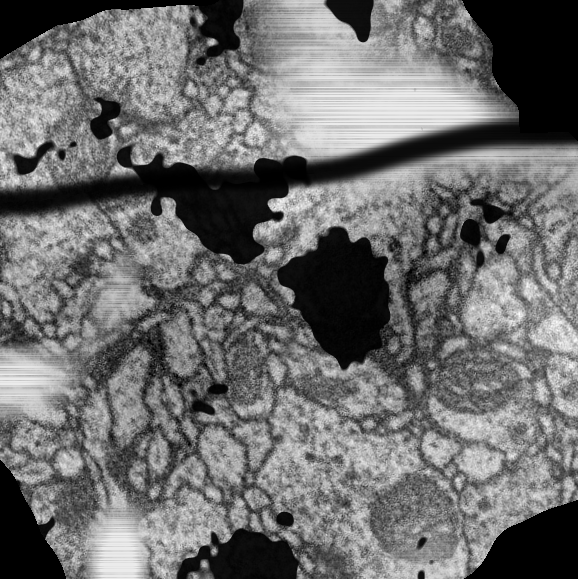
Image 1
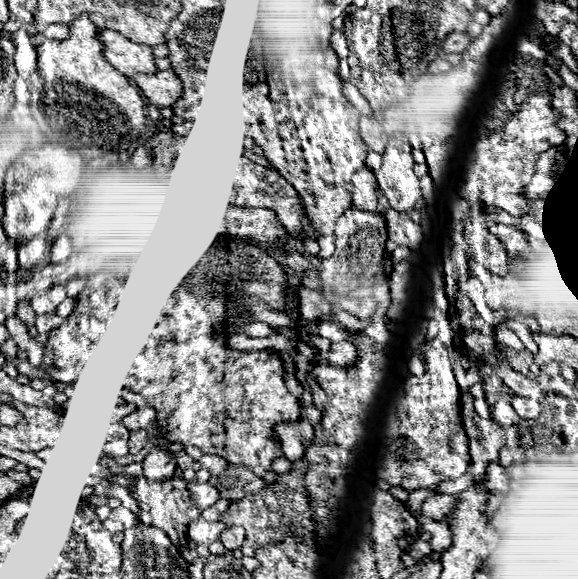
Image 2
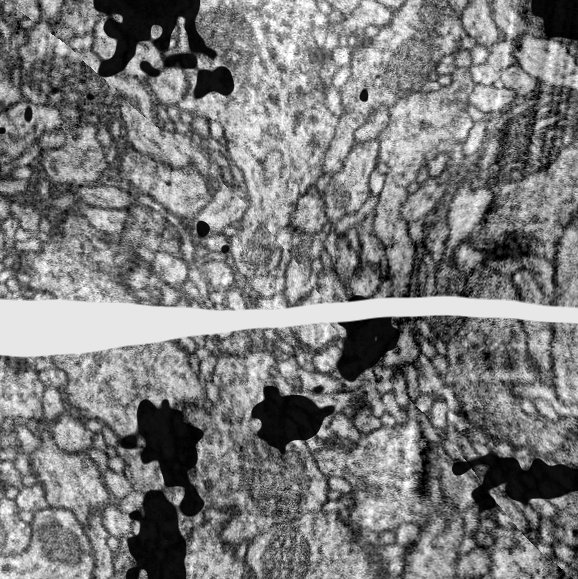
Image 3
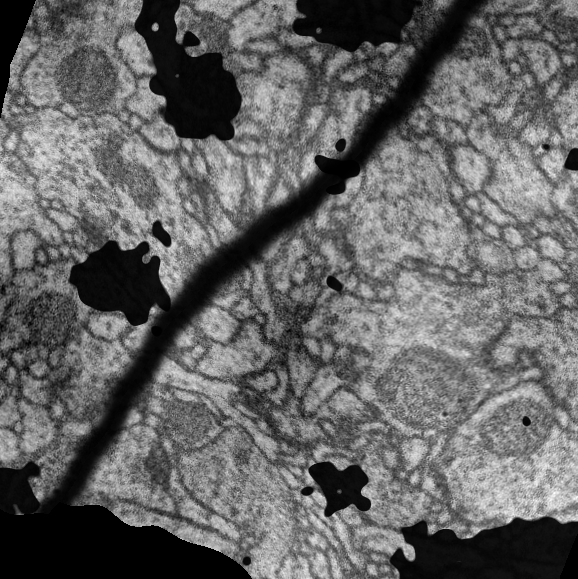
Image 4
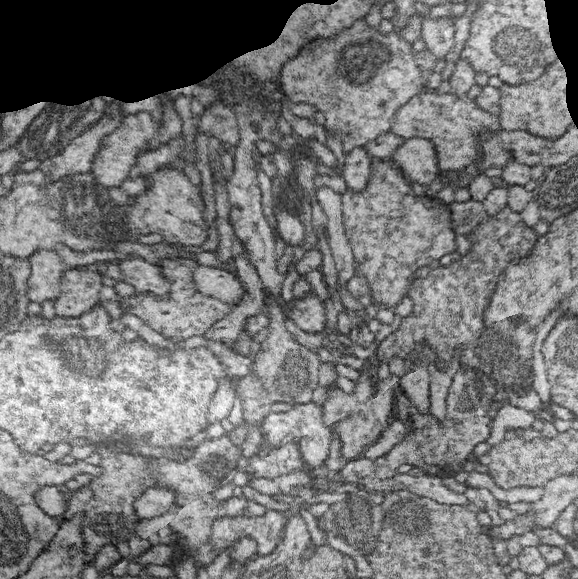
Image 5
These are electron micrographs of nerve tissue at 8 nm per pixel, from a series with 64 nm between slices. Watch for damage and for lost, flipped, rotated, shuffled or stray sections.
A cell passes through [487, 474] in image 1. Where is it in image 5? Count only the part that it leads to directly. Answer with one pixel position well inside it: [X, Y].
[45, 284]

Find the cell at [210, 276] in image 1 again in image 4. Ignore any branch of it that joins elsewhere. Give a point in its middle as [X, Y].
[304, 296]

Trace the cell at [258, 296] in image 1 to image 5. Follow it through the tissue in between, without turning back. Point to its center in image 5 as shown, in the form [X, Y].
[308, 311]

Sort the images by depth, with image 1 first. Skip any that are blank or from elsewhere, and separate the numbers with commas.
1, 2, 3, 4, 5

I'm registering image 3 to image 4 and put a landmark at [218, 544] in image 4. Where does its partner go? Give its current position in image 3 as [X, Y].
[563, 374]

